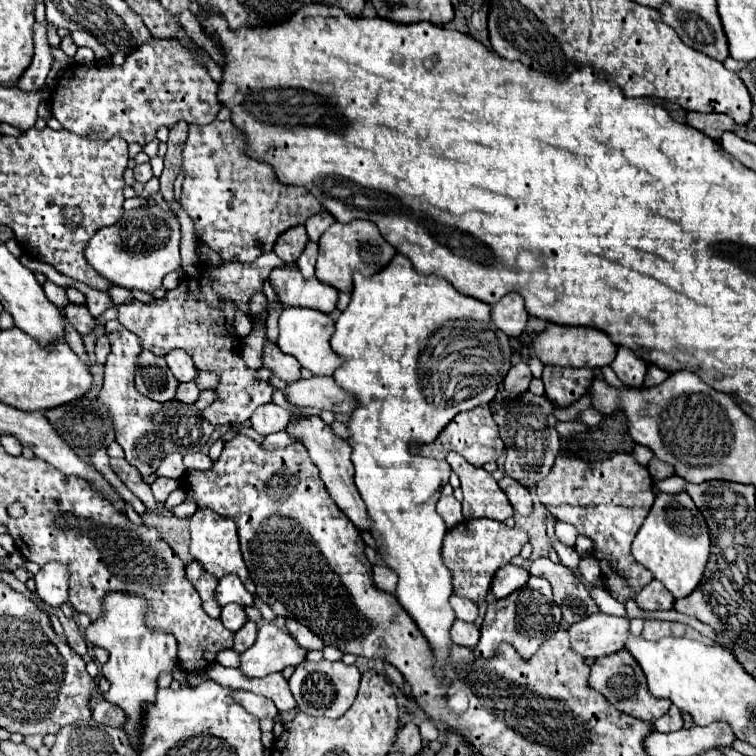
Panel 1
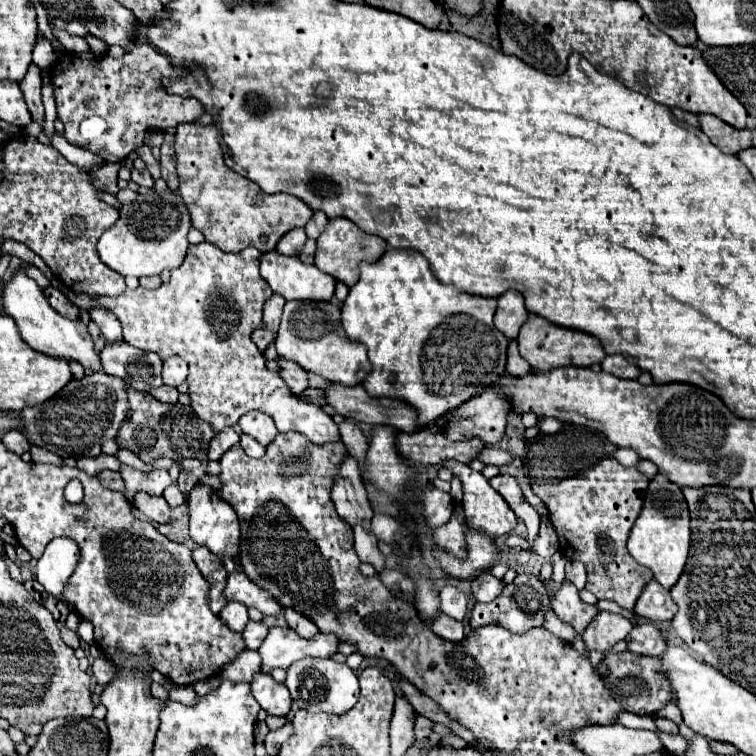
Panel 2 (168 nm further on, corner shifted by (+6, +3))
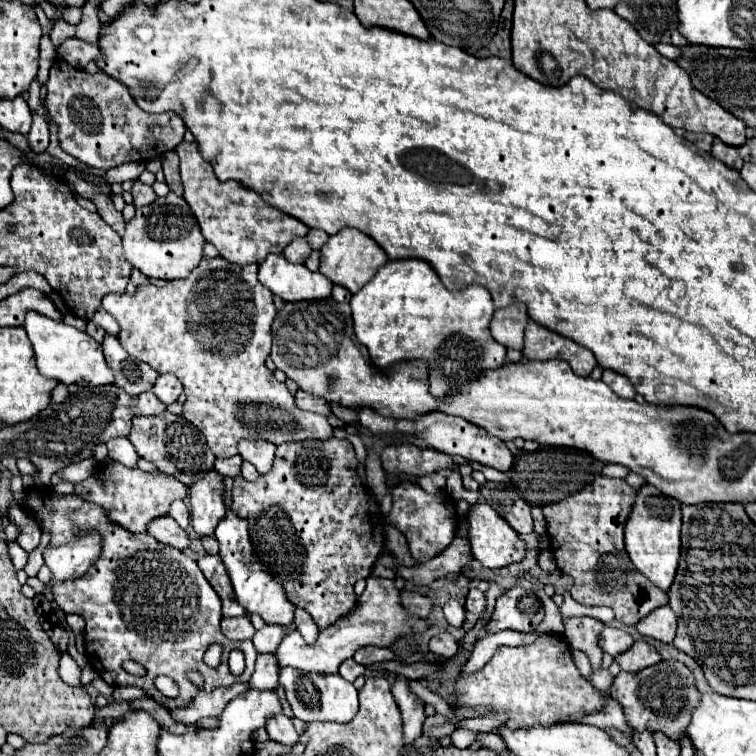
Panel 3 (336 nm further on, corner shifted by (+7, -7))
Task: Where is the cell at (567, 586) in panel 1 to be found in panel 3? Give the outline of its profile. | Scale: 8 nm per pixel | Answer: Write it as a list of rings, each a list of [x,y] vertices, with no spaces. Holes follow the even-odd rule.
[[[562,617],[564,637],[572,649],[580,649],[590,657],[592,669],[602,665],[602,649],[598,647],[598,635],[604,623],[592,617]]]

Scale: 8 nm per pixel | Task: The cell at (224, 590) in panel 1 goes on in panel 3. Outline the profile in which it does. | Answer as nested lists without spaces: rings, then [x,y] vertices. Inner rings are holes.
[[[228,511],[226,519],[216,527],[216,539],[220,543],[220,559],[224,561],[230,575],[234,595],[246,613],[258,613],[270,625],[290,625],[294,621],[294,605],[286,599],[286,595],[282,595],[282,587],[278,587],[276,579],[254,559],[252,543],[248,537],[248,523]]]

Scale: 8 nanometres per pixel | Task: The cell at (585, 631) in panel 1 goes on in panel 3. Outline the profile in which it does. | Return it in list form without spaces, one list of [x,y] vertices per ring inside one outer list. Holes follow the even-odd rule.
[[[604,627],[604,631],[600,633],[600,639],[598,639],[600,649],[612,657],[630,649],[632,643],[634,643],[634,639],[624,629],[616,629],[616,627]]]

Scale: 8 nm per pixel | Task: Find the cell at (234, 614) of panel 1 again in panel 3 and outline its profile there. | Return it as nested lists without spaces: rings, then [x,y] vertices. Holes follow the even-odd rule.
[[[248,615],[232,617],[232,619],[222,619],[222,633],[224,633],[228,639],[234,639],[234,641],[252,639],[254,631],[256,631],[256,629],[252,627]]]

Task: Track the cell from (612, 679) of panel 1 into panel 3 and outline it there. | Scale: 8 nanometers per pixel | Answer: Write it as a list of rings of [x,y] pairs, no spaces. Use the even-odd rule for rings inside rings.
[[[660,661],[638,673],[620,671],[614,677],[610,697],[618,701],[624,709],[626,721],[634,731],[662,731],[670,739],[678,739],[686,733],[686,723],[698,705],[698,689],[694,687],[694,677],[690,669],[678,661]]]

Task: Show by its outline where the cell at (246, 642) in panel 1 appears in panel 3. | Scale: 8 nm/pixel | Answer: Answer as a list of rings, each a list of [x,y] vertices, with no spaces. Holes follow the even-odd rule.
[[[264,625],[260,631],[254,633],[252,643],[258,653],[274,653],[278,643],[282,641],[286,629],[280,625]]]

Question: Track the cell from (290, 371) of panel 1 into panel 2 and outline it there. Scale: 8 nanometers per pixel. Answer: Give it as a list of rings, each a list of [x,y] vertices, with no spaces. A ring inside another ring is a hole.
[[[277,359],[279,361],[279,365],[281,365],[281,377],[285,379],[285,383],[289,385],[289,389],[293,391],[293,395],[297,395],[297,397],[301,397],[303,395],[303,391],[309,387],[309,383],[307,383],[307,371],[303,371],[299,365],[295,365],[293,361],[287,361],[287,359]]]

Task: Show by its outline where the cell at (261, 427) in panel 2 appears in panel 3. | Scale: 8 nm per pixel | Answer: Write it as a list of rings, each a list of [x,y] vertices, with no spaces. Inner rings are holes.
[[[240,439],[238,441],[238,453],[244,461],[250,461],[258,473],[266,473],[272,467],[276,445],[266,439]]]

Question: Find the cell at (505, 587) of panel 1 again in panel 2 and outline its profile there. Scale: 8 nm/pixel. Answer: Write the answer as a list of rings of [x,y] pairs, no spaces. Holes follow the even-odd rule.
[[[481,573],[473,581],[473,597],[479,603],[493,601],[495,597],[499,597],[501,591],[503,591],[503,583],[499,579],[495,579],[491,573]]]

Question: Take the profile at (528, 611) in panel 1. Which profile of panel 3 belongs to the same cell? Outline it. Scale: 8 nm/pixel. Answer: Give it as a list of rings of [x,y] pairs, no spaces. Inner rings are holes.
[[[516,585],[496,599],[494,613],[484,629],[486,633],[496,633],[504,629],[528,633],[538,627],[542,617],[544,609],[540,599],[532,591],[526,591],[520,585]]]

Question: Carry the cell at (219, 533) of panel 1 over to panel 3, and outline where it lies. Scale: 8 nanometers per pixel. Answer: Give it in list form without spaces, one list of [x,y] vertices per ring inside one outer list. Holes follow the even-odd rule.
[[[208,471],[190,487],[190,521],[198,537],[214,537],[216,525],[226,517],[222,487],[222,475],[216,471]]]

